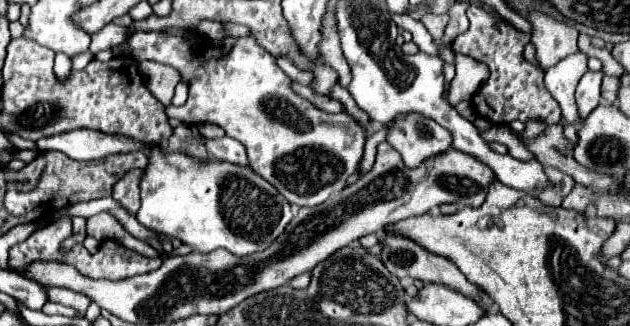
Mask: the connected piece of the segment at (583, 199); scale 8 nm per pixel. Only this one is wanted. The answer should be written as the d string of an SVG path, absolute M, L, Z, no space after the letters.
M575 186L573 192L563 200L563 206L569 210L577 210L577 212L585 212L587 206L593 200L593 192L585 186Z

